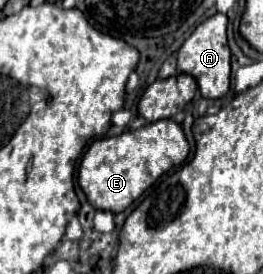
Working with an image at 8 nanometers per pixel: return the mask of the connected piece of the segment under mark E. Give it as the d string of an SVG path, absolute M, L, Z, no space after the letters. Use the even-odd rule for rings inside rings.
M172 119L148 123L136 131L94 141L78 167L78 185L94 209L120 213L134 203L160 175L178 167L190 153L182 127Z

